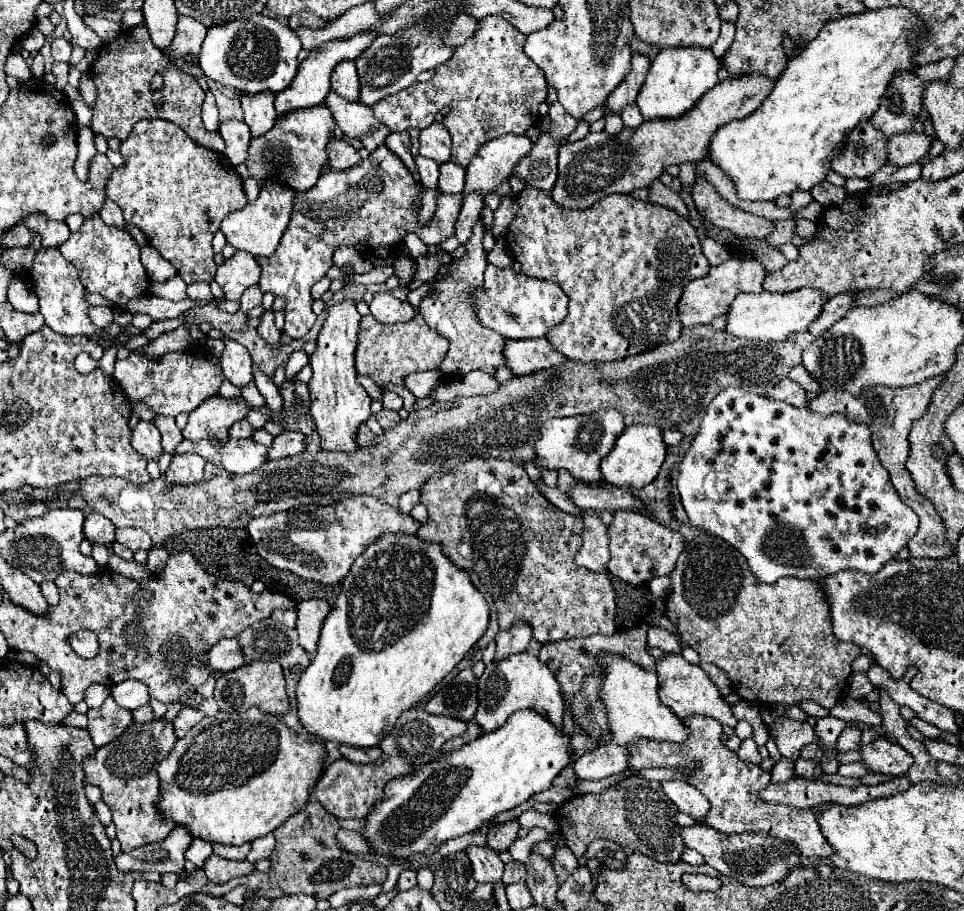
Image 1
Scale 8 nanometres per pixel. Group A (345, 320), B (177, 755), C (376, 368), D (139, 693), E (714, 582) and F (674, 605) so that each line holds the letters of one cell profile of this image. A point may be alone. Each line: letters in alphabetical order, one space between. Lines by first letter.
A
B
C
D
E F

